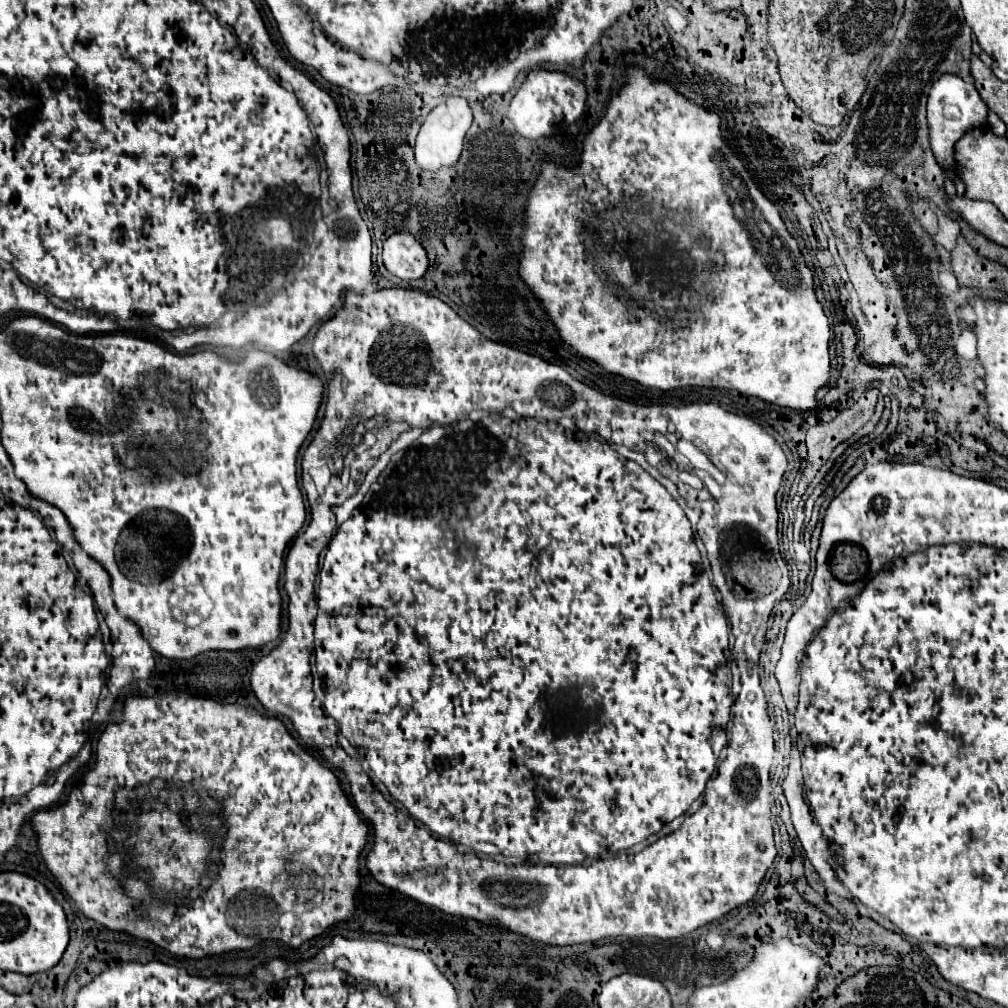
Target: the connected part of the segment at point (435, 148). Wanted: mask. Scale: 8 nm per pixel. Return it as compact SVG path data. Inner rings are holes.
M452 96L452 98L440 100L440 104L424 120L420 134L416 138L414 152L416 152L416 162L420 164L420 168L428 172L436 172L442 166L454 166L462 152L462 142L470 124L472 124L472 110L466 98Z

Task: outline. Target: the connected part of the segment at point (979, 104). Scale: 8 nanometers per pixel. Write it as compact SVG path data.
M942 74L930 88L928 96L928 124L930 124L930 144L936 162L942 168L954 168L954 144L964 136L966 130L978 128L988 120L988 106L980 98L974 84L962 80L956 74Z

